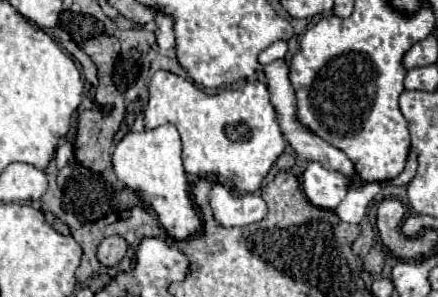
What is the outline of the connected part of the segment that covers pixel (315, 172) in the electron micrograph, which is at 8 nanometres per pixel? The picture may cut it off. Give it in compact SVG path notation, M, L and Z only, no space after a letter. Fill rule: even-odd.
M309 163L303 173L303 191L315 207L335 209L349 191L349 179L319 163Z

